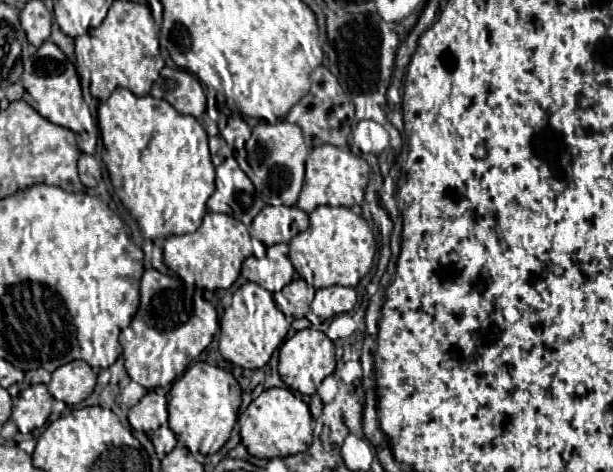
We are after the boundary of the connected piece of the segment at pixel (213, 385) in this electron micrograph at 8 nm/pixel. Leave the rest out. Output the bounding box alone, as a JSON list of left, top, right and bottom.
[169,362,241,456]

